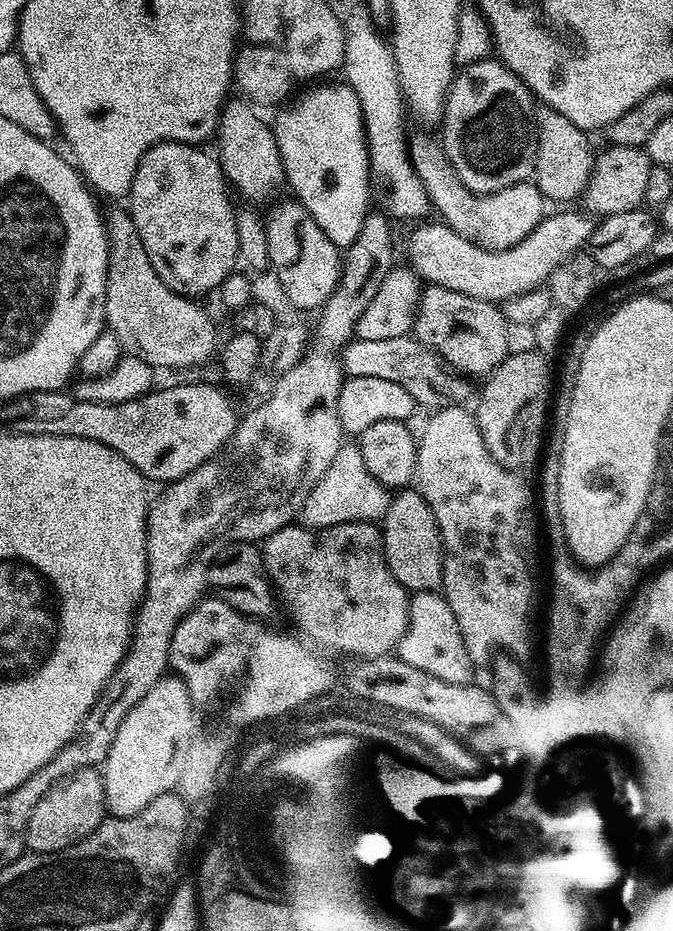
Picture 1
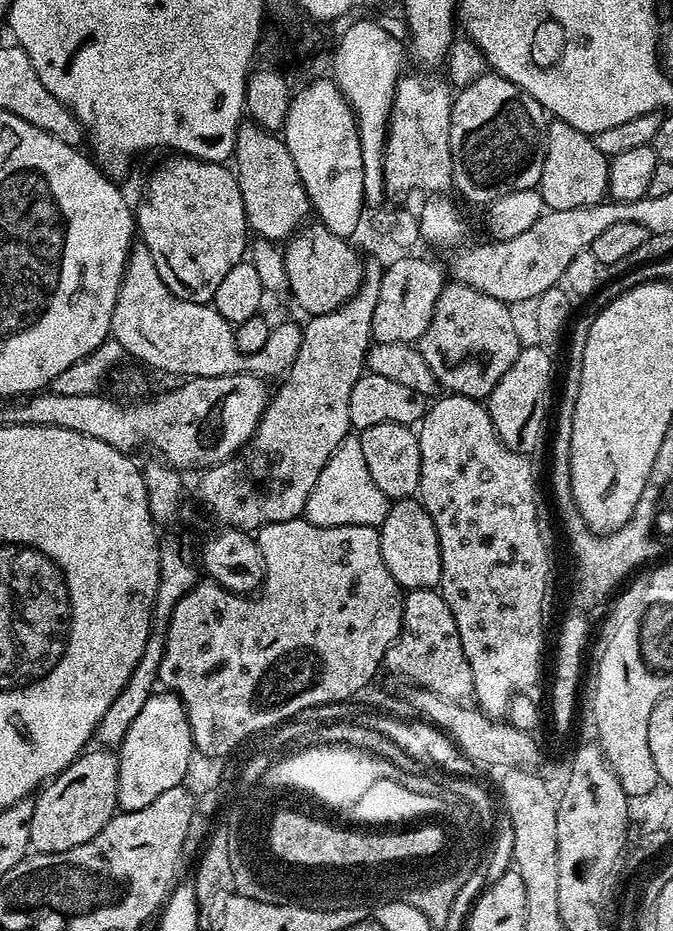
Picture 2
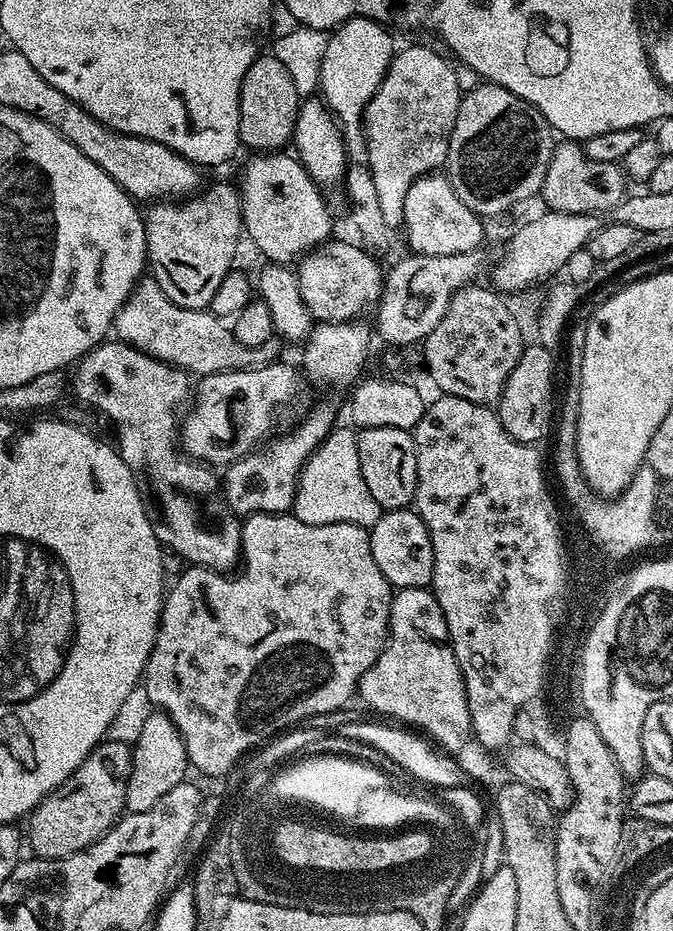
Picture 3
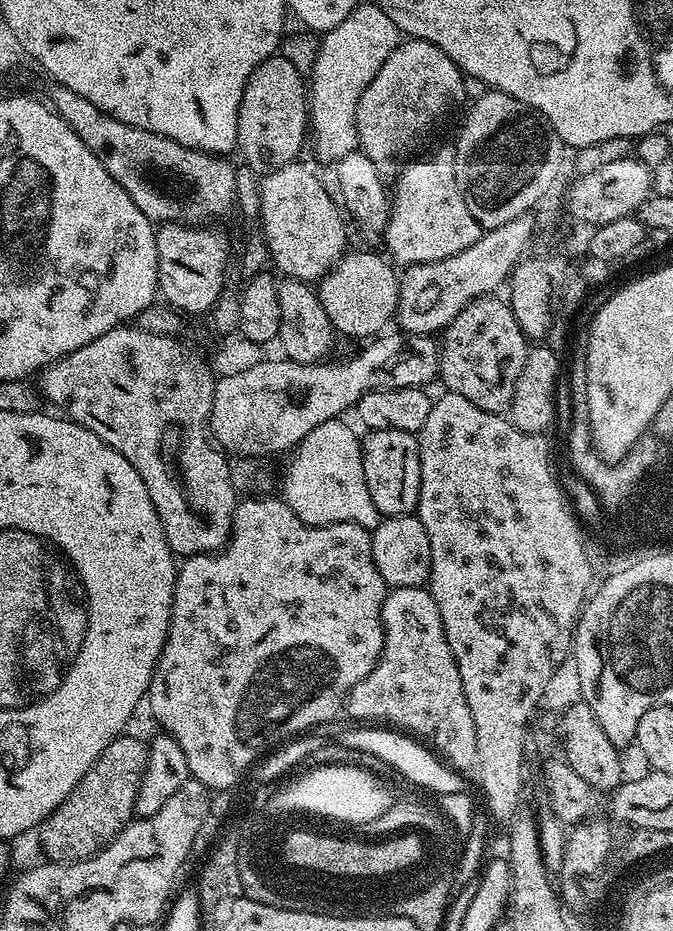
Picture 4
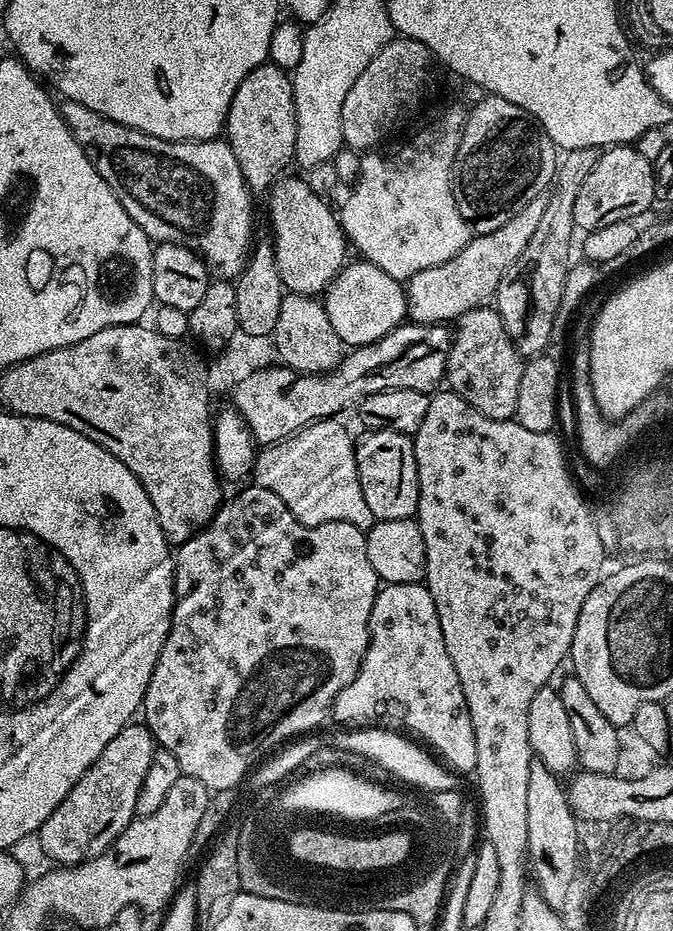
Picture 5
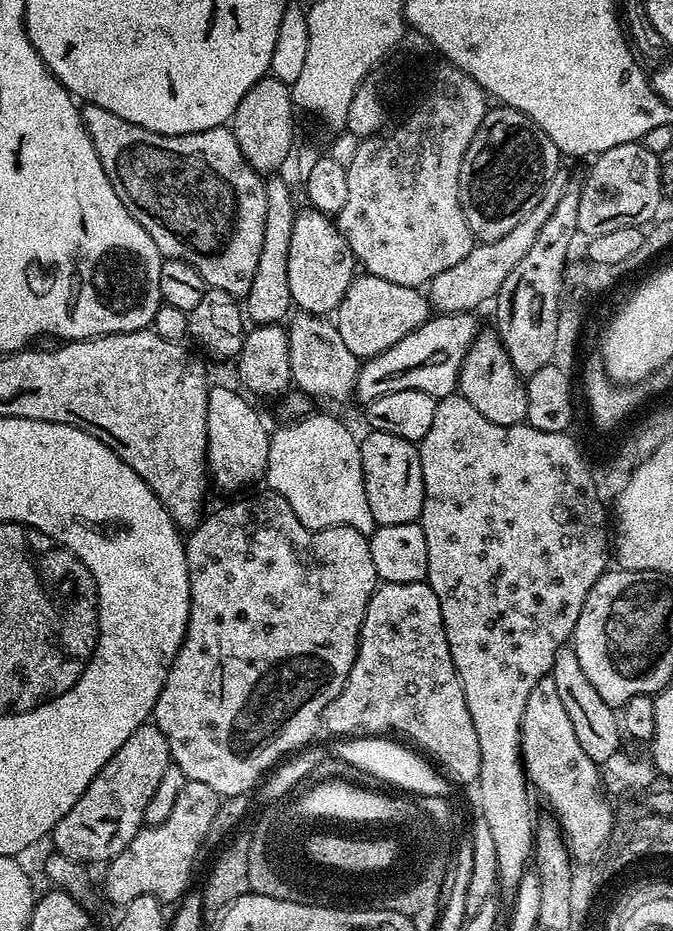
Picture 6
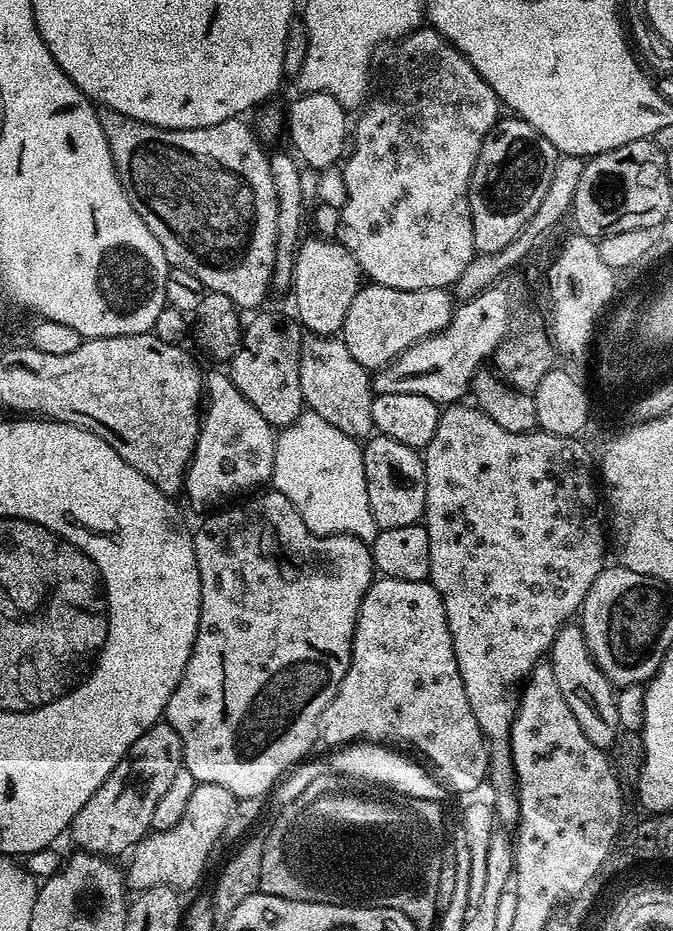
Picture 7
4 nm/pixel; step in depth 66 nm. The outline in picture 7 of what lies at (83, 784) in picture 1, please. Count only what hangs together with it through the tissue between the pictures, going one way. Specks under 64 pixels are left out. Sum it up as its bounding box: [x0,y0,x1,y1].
[70,722,182,858]

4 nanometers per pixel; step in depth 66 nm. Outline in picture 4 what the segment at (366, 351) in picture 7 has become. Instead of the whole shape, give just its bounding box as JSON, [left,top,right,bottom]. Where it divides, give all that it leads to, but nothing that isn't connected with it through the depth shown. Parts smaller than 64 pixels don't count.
[318,252,400,338]

